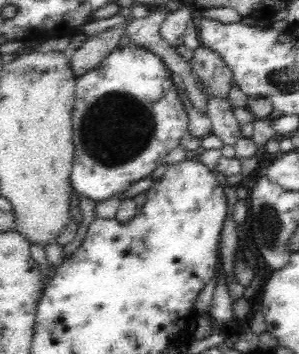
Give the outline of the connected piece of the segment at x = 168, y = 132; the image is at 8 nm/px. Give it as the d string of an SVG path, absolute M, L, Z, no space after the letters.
M127 45L122 48L116 48L112 53L109 53L98 67L92 68L90 71L79 75L75 81L75 103L73 106L73 138L76 149L74 155L74 166L70 173L70 184L74 188L75 193L84 195L94 201L101 202L109 197L122 194L126 189L145 177L150 176L158 166L166 163L166 157L173 149L180 146L182 138L188 133L189 118L185 107L186 99L178 92L177 87L172 81L172 72L164 63L164 60L153 54L152 51L136 46Z

